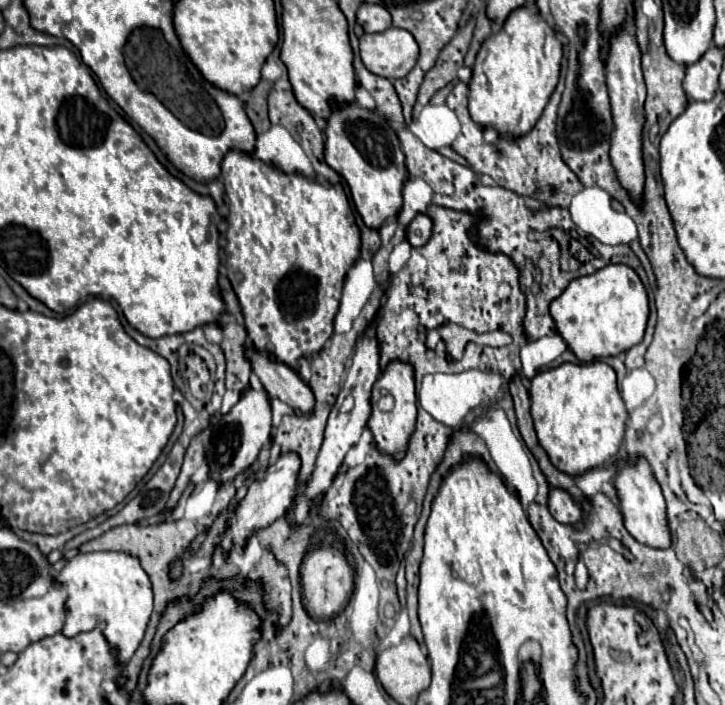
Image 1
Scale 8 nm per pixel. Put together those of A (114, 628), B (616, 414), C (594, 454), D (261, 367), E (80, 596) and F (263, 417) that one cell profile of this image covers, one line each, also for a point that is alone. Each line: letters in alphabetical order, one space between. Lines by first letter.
A E
B C
D
F

